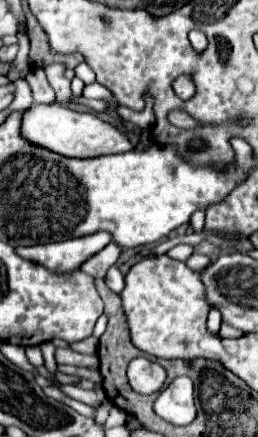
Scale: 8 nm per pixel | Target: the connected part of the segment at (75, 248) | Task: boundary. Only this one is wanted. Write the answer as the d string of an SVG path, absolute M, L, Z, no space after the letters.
M96 232L84 238L76 240L64 240L64 242L52 242L52 244L38 244L38 246L16 248L16 254L38 262L46 266L54 274L70 274L74 270L80 270L80 266L98 254L104 246L110 244L108 232Z

